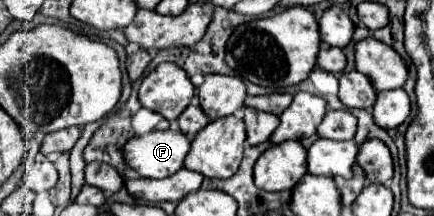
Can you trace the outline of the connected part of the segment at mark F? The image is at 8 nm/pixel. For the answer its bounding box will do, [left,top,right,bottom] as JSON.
[123,131,191,179]

